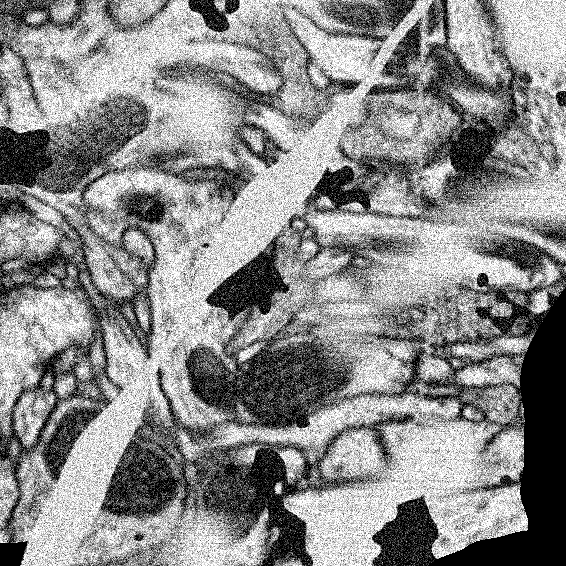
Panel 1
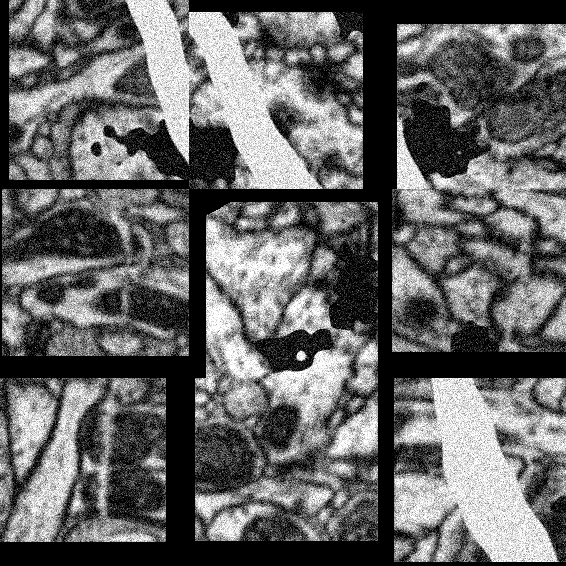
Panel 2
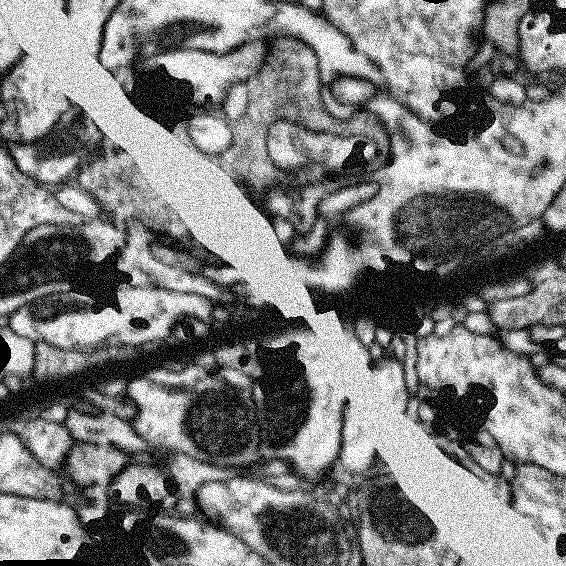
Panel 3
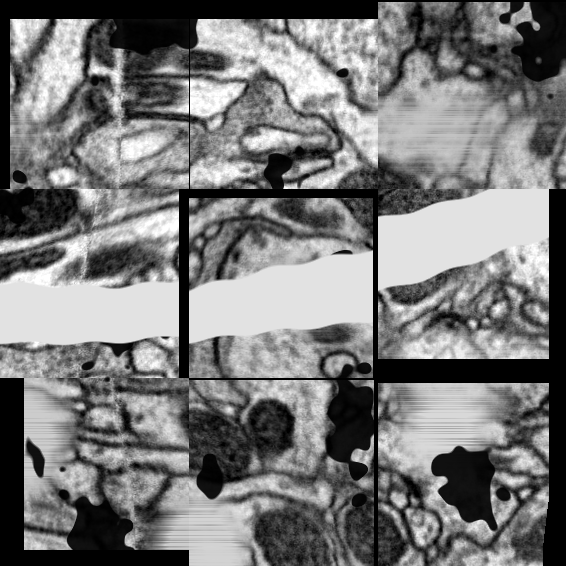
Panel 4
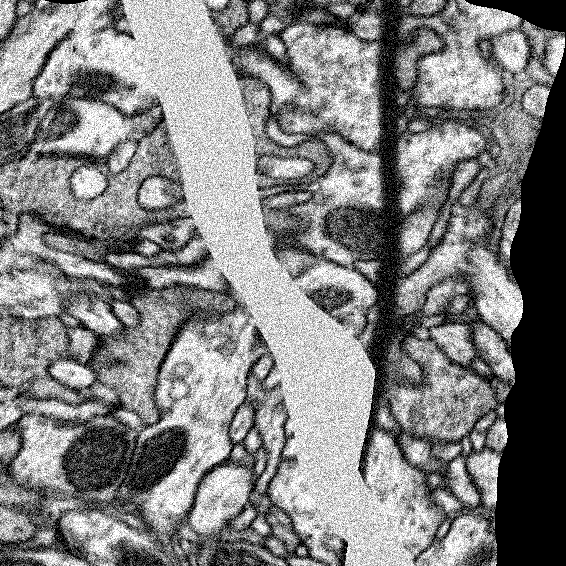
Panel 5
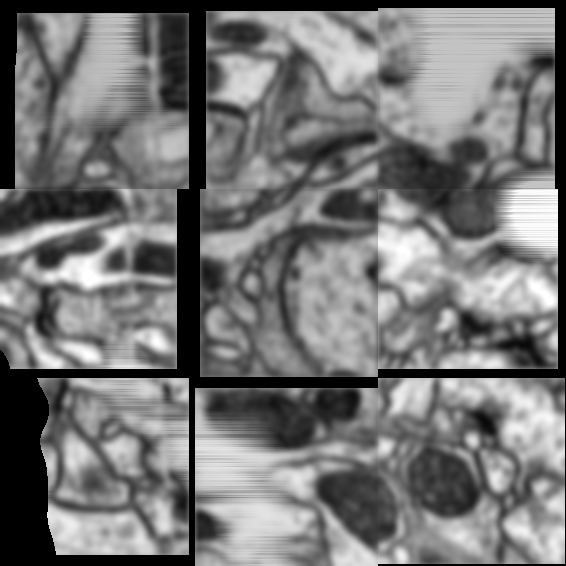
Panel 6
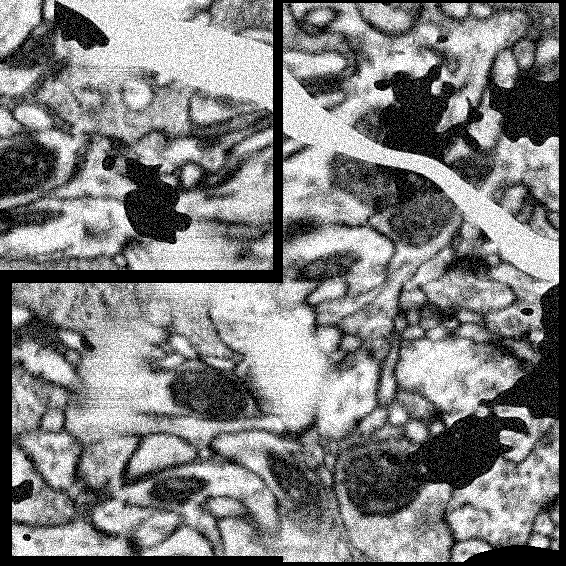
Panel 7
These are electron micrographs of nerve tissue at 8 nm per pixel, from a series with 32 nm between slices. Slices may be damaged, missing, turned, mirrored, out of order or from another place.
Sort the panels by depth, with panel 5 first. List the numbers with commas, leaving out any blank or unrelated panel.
5, 3, 7, 1, 4, 6, 2

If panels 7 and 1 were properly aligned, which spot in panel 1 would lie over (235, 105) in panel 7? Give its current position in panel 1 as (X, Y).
(233, 65)

